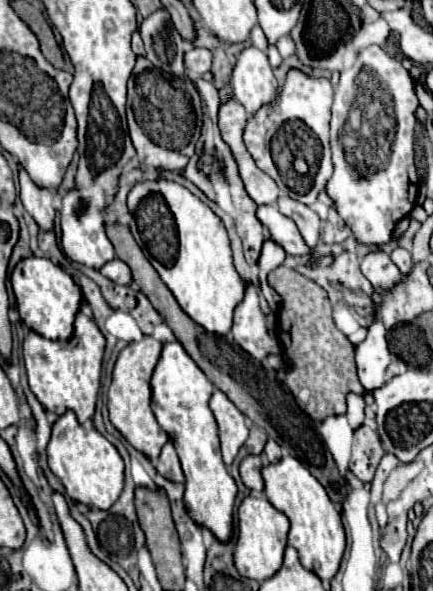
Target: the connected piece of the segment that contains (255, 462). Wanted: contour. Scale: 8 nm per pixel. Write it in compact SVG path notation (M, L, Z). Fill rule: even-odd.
M247 456L243 458L243 462L239 464L239 474L243 484L249 490L263 490L263 478L261 478L261 458L259 456Z

